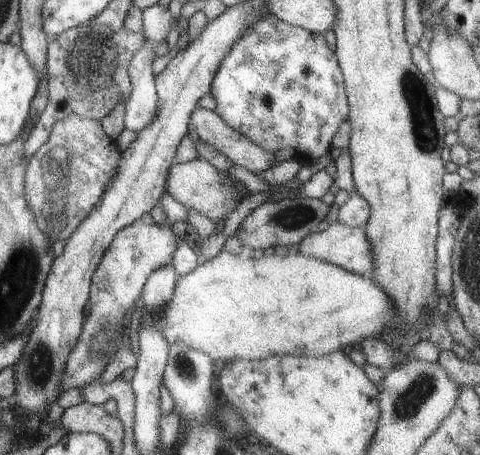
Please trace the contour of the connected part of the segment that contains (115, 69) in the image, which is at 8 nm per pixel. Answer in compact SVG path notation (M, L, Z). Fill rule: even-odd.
M83 23L69 28L48 43L48 103L24 142L28 160L47 142L53 125L69 115L101 121L121 101L127 102L132 86L128 73L130 60L144 45L144 33L132 33L125 27L115 33L103 25Z

